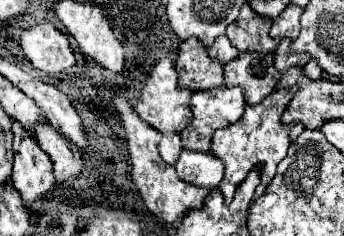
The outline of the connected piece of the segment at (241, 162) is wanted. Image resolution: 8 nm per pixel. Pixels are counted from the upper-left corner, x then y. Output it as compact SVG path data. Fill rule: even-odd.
M296 87L274 91L272 97L276 99L276 103L270 103L268 107L262 107L262 103L258 103L258 105L248 105L246 111L244 111L244 115L240 117L240 121L236 121L236 123L232 123L232 125L228 125L228 127L224 127L224 129L218 129L218 131L212 135L210 153L212 153L214 157L220 157L222 161L228 163L228 167L224 167L224 179L222 179L222 183L218 185L218 189L220 189L222 195L224 195L224 203L232 201L236 187L246 179L246 175L248 175L252 169L258 169L260 181L262 181L262 189L264 189L264 187L272 181L272 177L276 175L276 167L278 167L278 163L284 159L284 155L286 155L286 151L288 151L288 145L290 145L290 139L288 139L290 127L288 127L288 125L282 125L280 115L284 113L286 103L292 99L292 93L296 93ZM260 163L274 163L274 167L252 167L252 165L260 165Z

